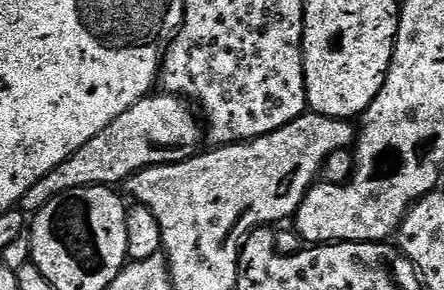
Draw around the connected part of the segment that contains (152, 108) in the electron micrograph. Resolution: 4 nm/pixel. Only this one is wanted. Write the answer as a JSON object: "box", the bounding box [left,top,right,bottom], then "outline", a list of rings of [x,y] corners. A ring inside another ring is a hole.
{"box":[19,93,202,215],"outline":[[[152,93],[136,102],[126,113],[96,134],[30,187],[20,199],[19,210],[34,215],[54,197],[70,188],[117,186],[148,167],[189,159],[201,150],[202,123],[187,100],[167,93]]]}

